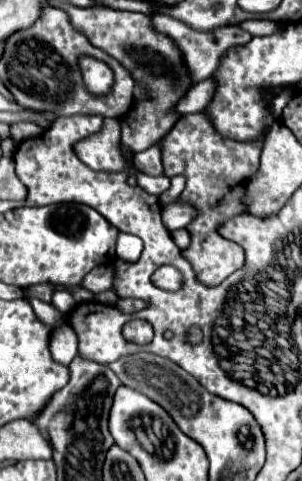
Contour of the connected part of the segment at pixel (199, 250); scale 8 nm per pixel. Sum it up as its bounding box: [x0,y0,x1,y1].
[162,114,262,286]

